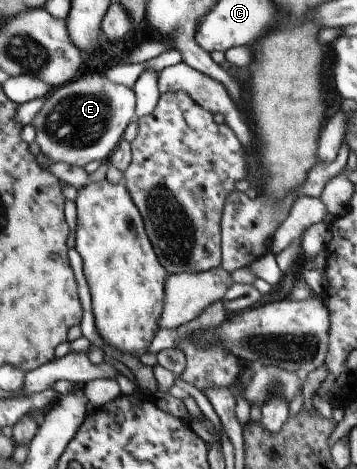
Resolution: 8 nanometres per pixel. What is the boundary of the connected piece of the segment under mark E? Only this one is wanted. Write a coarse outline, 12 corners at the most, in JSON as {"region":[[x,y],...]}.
{"region":[[90,73],[28,125],[51,163],[106,162],[136,119],[132,88]]}

